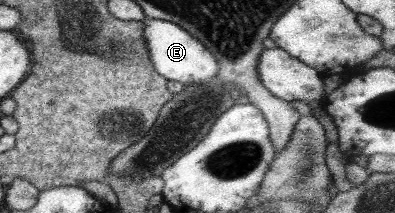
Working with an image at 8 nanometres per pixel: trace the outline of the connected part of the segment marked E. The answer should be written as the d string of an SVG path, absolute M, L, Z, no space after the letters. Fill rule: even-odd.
M143 18L143 36L146 40L146 47L150 54L150 61L159 76L173 82L181 84L191 84L191 82L203 82L216 76L219 70L219 63L215 57L186 30L177 26L174 22Z

